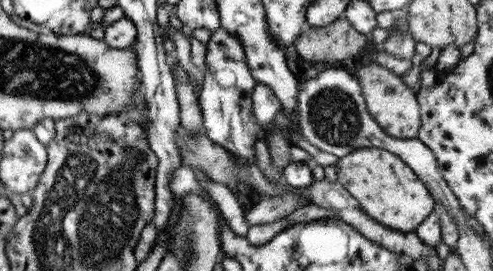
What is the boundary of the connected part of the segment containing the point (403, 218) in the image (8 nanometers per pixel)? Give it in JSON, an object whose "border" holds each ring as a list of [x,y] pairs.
{"border":[[[362,148],[337,159],[336,181],[359,201],[361,209],[381,225],[402,232],[414,229],[435,209],[423,182],[397,155],[376,148]]]}

